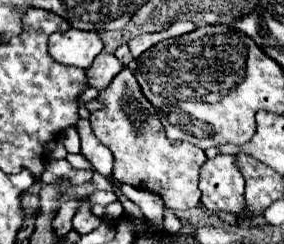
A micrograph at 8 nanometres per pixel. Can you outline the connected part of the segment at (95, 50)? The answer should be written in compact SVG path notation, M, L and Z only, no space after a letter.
M68 29L64 33L52 33L48 51L50 55L64 63L64 65L76 65L76 67L90 67L94 57L104 49L102 39L96 31L80 31L80 29Z

